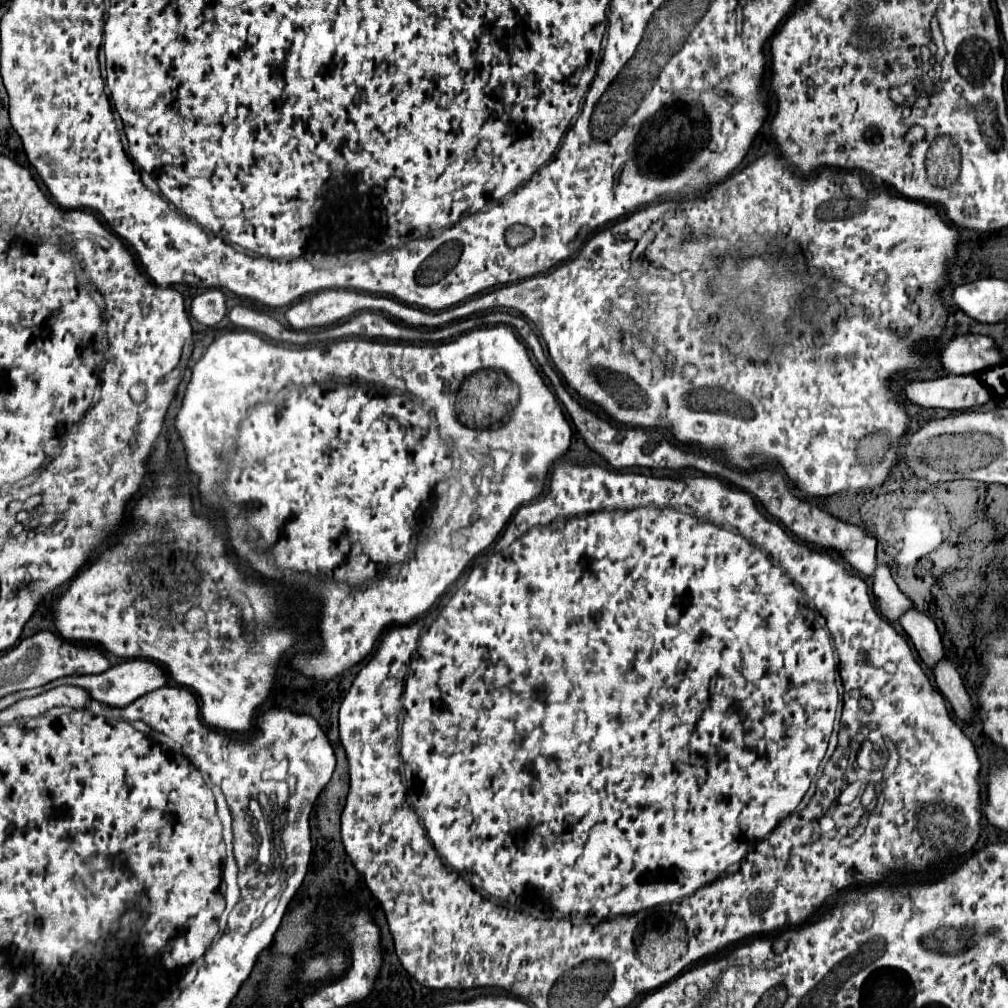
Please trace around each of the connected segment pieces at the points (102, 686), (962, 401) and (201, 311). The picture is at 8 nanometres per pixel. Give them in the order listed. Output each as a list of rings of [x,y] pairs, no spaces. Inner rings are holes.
[[[127,660],[97,674],[97,700],[109,706],[127,706],[137,698],[163,688],[167,674],[149,660]]]
[[[947,374],[935,380],[913,380],[905,384],[905,396],[913,404],[945,410],[967,410],[983,406],[993,398],[991,390],[975,374]]]
[[[207,290],[191,302],[191,316],[205,326],[215,326],[225,314],[225,296],[221,290]]]

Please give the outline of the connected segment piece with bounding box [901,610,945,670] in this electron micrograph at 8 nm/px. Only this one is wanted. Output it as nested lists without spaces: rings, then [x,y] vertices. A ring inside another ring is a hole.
[[[909,610],[901,618],[901,626],[907,632],[907,636],[911,638],[921,660],[927,664],[927,668],[933,670],[937,666],[937,662],[941,662],[945,658],[943,642],[941,642],[939,630],[933,624],[933,620],[927,618],[925,614],[921,614],[919,610]]]

